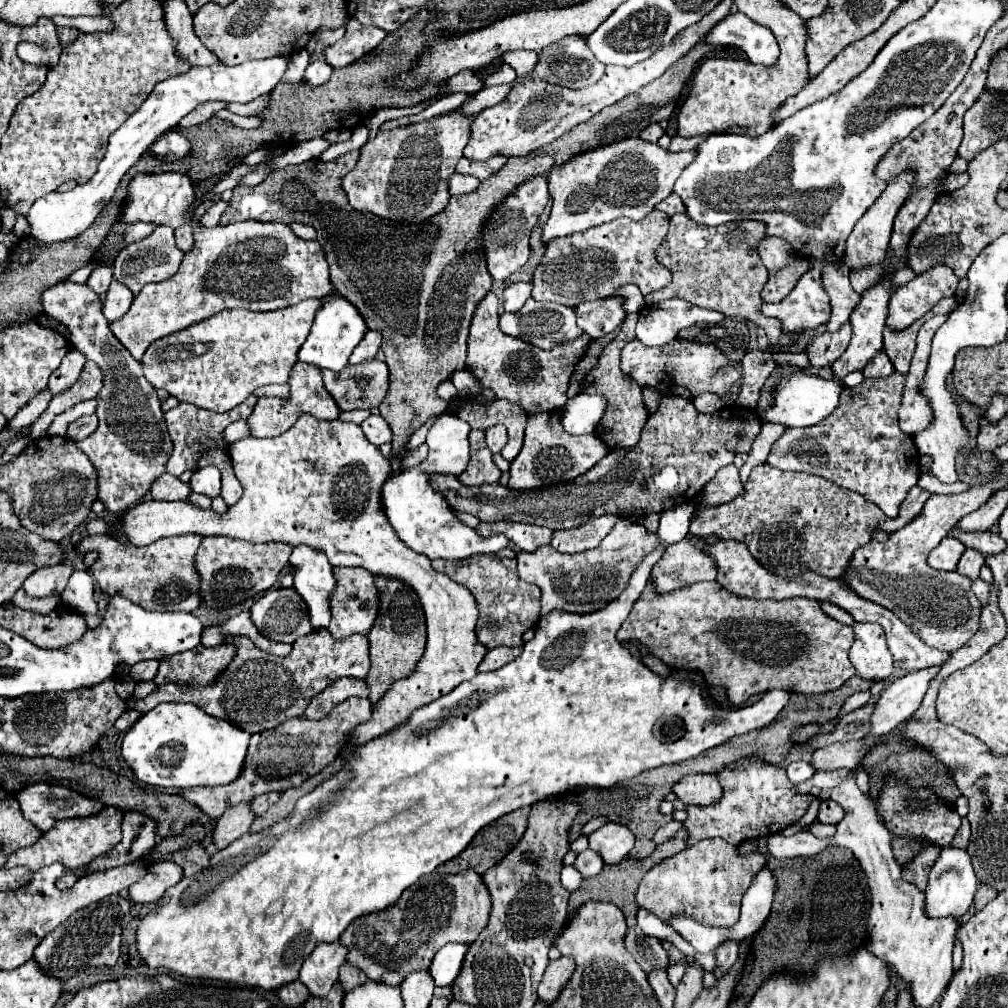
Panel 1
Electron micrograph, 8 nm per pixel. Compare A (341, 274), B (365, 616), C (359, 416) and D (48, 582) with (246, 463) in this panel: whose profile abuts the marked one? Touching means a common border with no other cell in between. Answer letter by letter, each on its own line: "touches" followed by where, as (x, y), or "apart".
A: touches (390, 466)
B: touches (354, 566)
C: touches (349, 421)
D: apart

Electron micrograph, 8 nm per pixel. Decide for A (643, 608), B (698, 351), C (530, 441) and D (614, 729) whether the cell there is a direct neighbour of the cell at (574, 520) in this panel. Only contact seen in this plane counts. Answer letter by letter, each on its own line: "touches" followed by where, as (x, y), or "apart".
A: apart
B: touches (678, 395)
C: touches (559, 482)
D: touches (675, 506)

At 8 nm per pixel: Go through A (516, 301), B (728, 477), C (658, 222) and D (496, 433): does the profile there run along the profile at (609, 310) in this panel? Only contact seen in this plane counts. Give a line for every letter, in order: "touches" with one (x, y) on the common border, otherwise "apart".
A: apart
B: apart
C: touches (591, 300)
D: apart

